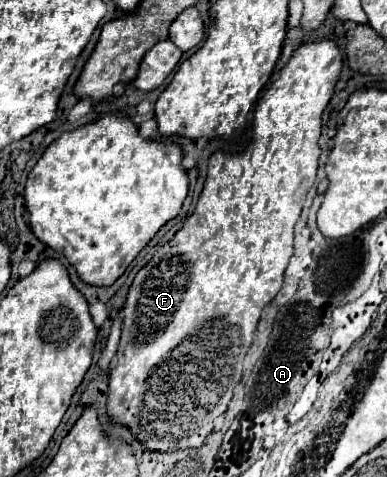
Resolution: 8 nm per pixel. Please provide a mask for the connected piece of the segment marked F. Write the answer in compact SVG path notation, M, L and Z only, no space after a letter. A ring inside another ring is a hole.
M325 38L313 44L301 44L293 56L289 58L289 62L283 66L283 70L279 72L279 78L271 84L271 88L263 94L263 98L259 100L259 104L255 106L255 114L253 114L253 138L249 140L249 146L241 152L215 152L209 160L209 172L207 172L207 180L203 186L203 192L199 196L197 208L195 212L187 218L187 222L183 224L183 228L175 234L175 238L161 246L157 250L157 254L151 258L151 262L141 268L129 288L125 306L123 306L123 328L121 328L121 342L115 354L115 362L111 366L109 372L109 392L107 392L107 414L115 424L121 424L125 428L131 430L131 434L145 446L145 450L151 452L165 452L165 436L167 438L175 438L179 434L179 438L183 440L183 434L187 432L187 436L197 434L197 430L203 428L203 438L201 438L201 446L207 438L207 434L213 432L213 420L217 416L221 416L227 410L229 400L233 398L233 388L239 384L241 380L241 372L243 372L243 358L247 354L247 348L253 340L253 332L257 330L257 322L261 318L263 308L277 296L277 292L281 290L283 284L283 272L289 264L289 258L293 254L293 228L299 220L305 196L309 192L309 188L313 186L315 178L317 178L317 168L319 168L319 156L321 156L321 148L317 146L319 136L321 136L321 114L325 110L325 106L331 100L335 82L339 80L339 72L341 72L341 54L337 48L335 38Z

